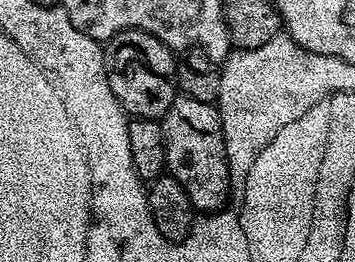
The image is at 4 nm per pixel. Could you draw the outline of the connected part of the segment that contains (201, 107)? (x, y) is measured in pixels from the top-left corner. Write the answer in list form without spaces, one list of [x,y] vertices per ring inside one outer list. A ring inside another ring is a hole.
[[[176,97],[161,119],[163,138],[167,141],[167,159],[182,178],[181,188],[190,191],[199,206],[221,209],[220,202],[230,195],[231,168],[226,144],[219,139],[219,128],[211,106],[196,98]]]

